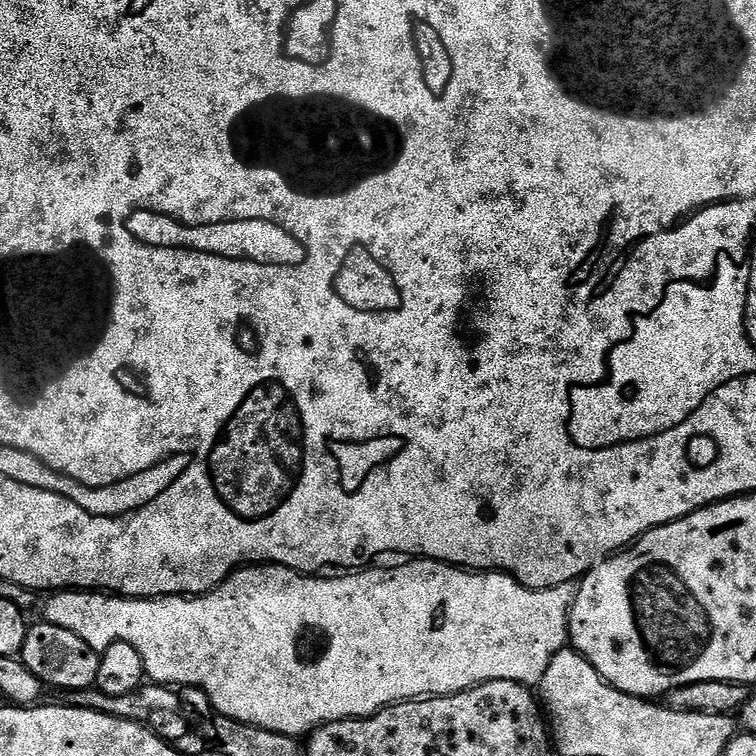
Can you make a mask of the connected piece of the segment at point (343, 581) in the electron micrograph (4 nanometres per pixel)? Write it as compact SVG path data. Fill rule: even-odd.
M408 558L397 568L376 568L377 566L369 567L367 570L356 570L351 574L305 574L296 572L293 568L287 568L281 564L258 564L255 566L245 566L236 569L232 575L227 576L217 588L211 592L203 592L201 596L161 596L159 598L129 598L119 594L105 594L100 590L57 590L47 597L48 600L44 604L43 623L53 624L54 626L62 626L62 630L70 630L70 634L78 634L78 638L82 638L82 642L86 642L86 646L90 646L95 652L105 652L110 646L114 646L114 642L126 642L130 646L134 646L134 650L138 650L138 654L142 654L142 662L147 679L153 684L163 684L165 686L180 686L176 684L193 684L196 688L201 688L208 695L208 700L213 709L221 716L229 716L232 720L237 720L243 724L250 726L258 726L262 730L270 730L277 732L283 736L293 738L304 738L309 734L321 728L324 724L333 724L334 722L342 722L343 720L363 720L365 716L375 716L377 712L383 708L388 708L392 704L403 704L406 700L423 700L434 696L452 696L456 692L465 692L468 688L476 688L479 684L486 682L494 682L495 680L509 680L510 682L518 682L525 686L539 685L540 680L546 674L546 666L550 666L550 662L554 658L554 654L558 654L569 643L568 638L568 615L572 609L572 603L576 597L577 585L575 583L563 584L557 588L527 588L522 586L512 576L505 576L502 572L482 572L479 570L465 570L457 568L454 564L444 564L440 560L422 560L419 558Z

